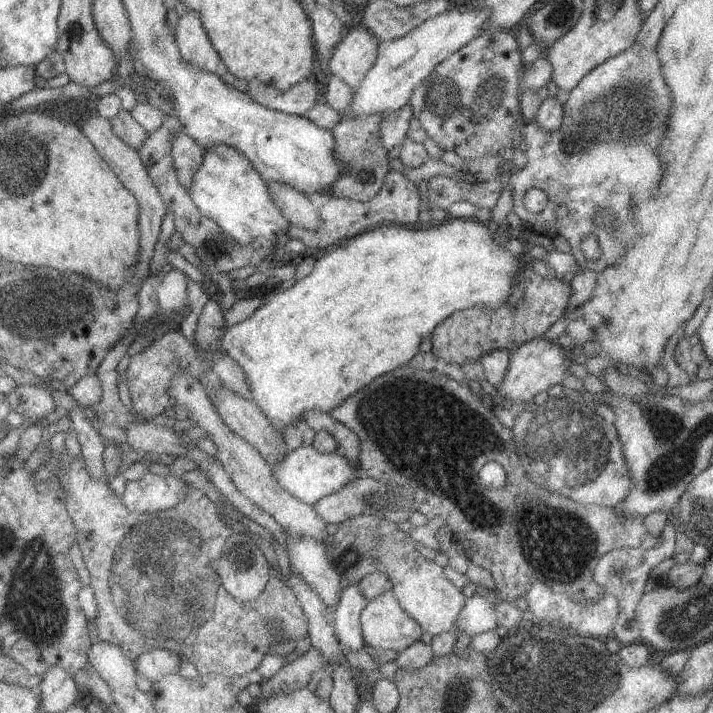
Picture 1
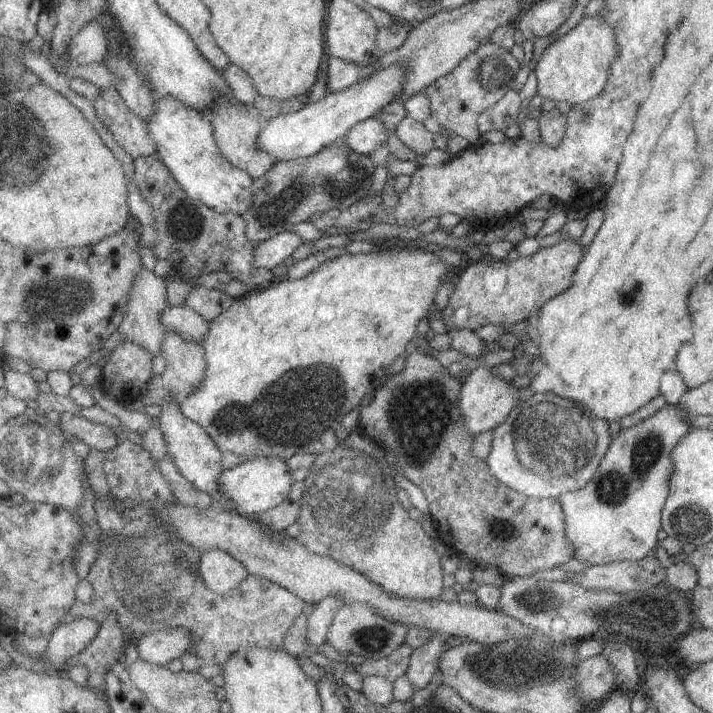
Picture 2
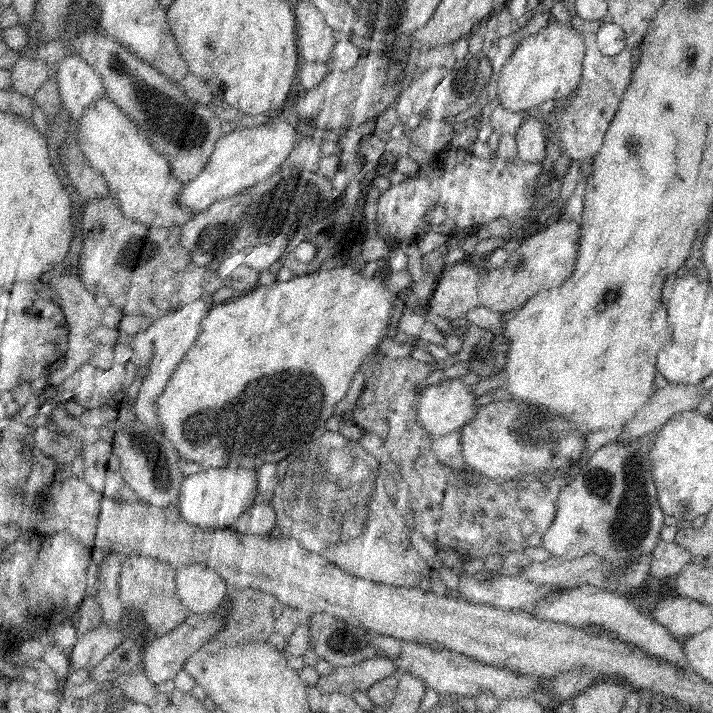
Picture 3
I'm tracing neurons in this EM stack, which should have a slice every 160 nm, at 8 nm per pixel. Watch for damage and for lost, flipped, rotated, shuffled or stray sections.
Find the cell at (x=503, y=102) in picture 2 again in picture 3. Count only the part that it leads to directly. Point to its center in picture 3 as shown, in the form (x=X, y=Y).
(x=433, y=135)

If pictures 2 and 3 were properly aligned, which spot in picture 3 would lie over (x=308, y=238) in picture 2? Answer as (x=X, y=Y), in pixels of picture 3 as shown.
(x=288, y=244)

